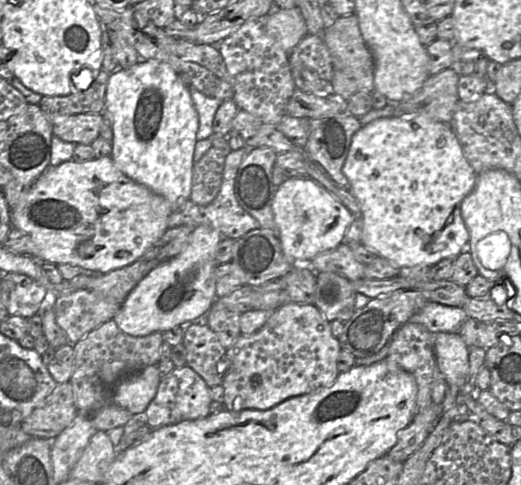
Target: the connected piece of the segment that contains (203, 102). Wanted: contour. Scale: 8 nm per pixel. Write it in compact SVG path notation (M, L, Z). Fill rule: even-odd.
M178 74L181 81L188 88L193 104L199 117L199 128L197 131L197 142L194 149L194 164L212 147L210 137L213 131L214 116L221 105L221 99L207 96L196 89L190 81L188 74Z

